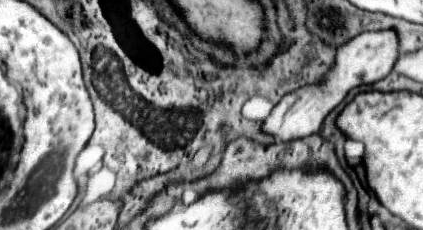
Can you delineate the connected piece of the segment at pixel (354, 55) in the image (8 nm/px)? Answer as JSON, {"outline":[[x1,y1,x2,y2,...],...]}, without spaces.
{"outline":[[394,30,362,32,354,36,342,48,338,48,336,62,332,70,326,74,324,82,318,86,304,86,304,88,298,88,286,94,268,114,268,118,262,122,262,132,282,142,292,142,292,140,300,140,300,138,316,134,326,114,344,100,348,90,362,86,362,84,374,84,376,80,386,78,392,72,398,56,400,56,400,44,398,44,398,36]]}

